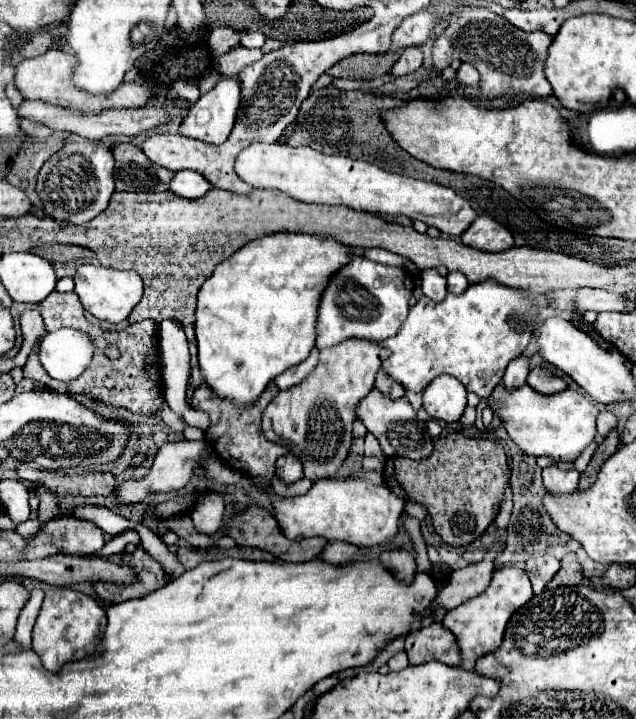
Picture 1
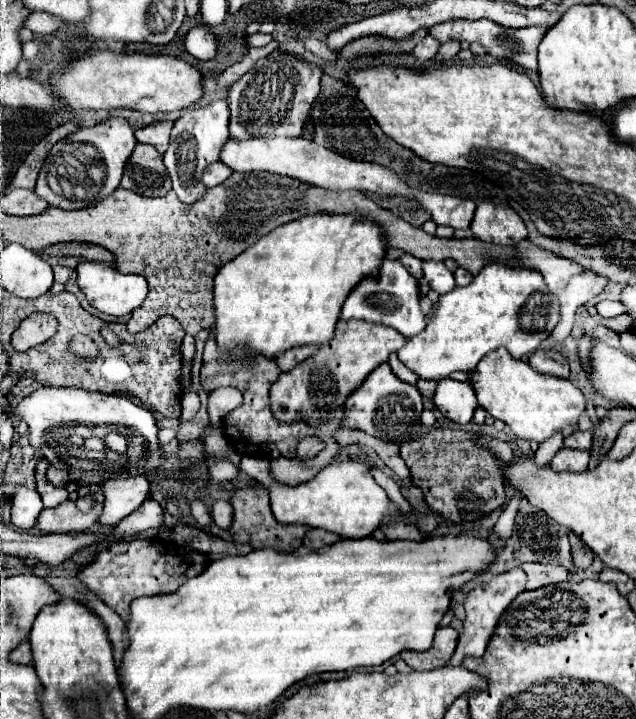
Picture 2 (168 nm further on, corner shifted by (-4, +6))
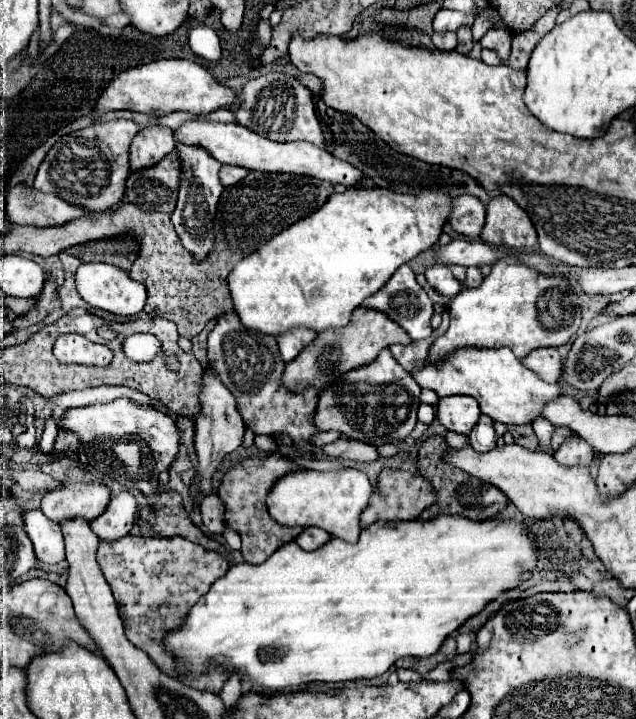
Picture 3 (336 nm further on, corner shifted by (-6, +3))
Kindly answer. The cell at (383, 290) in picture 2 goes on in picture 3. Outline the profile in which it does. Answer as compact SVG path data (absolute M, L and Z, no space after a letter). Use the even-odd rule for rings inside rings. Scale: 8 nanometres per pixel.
M402 265L396 269L396 273L388 279L388 283L374 295L366 297L362 301L362 307L368 307L368 309L376 309L384 315L388 315L394 323L398 323L414 341L418 339L426 339L432 335L432 327L430 327L430 317L434 313L432 309L432 301L430 297L426 295L426 291L416 283L416 277L414 277L414 271L410 269L410 265Z

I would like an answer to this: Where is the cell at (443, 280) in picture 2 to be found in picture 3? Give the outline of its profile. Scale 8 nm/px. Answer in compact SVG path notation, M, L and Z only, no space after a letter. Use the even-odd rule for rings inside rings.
M434 265L434 267L428 267L424 275L428 279L428 285L444 297L454 297L462 289L462 283L450 273L448 267Z

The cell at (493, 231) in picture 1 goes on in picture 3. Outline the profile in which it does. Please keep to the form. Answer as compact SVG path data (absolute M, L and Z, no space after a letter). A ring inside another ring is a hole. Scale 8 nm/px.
M494 197L486 207L486 223L480 239L490 245L504 245L512 249L534 249L538 247L536 229L526 215L510 197Z

